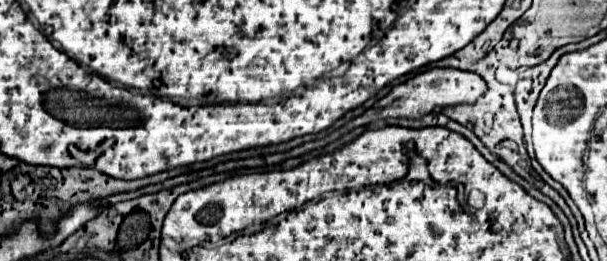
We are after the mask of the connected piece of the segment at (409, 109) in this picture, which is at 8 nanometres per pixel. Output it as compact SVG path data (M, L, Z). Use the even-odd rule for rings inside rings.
M431 68L395 86L385 98L381 98L373 106L371 114L377 112L377 118L423 118L433 110L477 102L485 92L487 92L487 82L475 72L457 70L457 68Z

